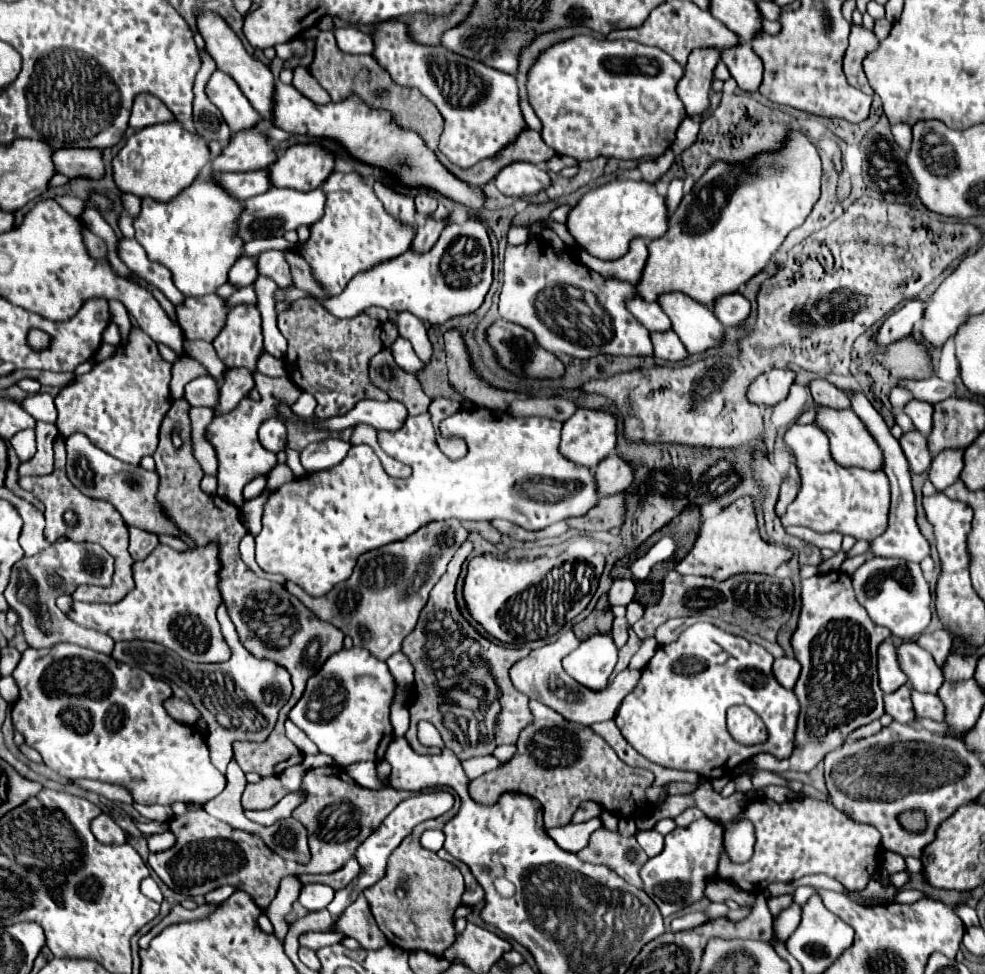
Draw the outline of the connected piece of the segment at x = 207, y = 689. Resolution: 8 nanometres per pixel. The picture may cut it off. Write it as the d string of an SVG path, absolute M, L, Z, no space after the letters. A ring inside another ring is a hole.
M223 600L217 609L217 619L232 655L224 663L198 665L198 669L190 669L190 701L200 711L200 717L208 723L206 725L202 719L196 719L194 729L204 733L208 727L210 733L206 741L212 761L230 761L232 741L236 739L264 741L270 735L278 719L278 711L286 705L292 693L292 683L290 683L290 675L286 675L286 669L274 665L272 661L256 659L248 653L240 643ZM266 699L274 699L274 701L266 701Z

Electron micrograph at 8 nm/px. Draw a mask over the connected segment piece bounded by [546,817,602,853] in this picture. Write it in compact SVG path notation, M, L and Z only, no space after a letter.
M594 817L586 823L570 823L570 825L564 825L564 827L554 827L554 829L548 829L546 833L556 841L556 845L564 851L570 851L570 853L578 853L580 849L584 849L588 845L588 837L594 829L602 827L600 825L600 819Z

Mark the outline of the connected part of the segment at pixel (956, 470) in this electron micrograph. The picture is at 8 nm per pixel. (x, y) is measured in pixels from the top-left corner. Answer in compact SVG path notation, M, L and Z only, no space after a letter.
M948 449L946 453L938 453L932 459L932 465L928 469L928 477L938 491L944 491L946 487L950 487L952 483L958 481L962 465L964 465L962 453L954 453L954 449L952 451Z

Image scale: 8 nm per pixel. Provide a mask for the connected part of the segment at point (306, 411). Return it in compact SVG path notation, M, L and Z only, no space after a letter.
M302 393L291 409L294 413L300 413L300 415L312 415L314 409L316 409L316 399L310 393Z

